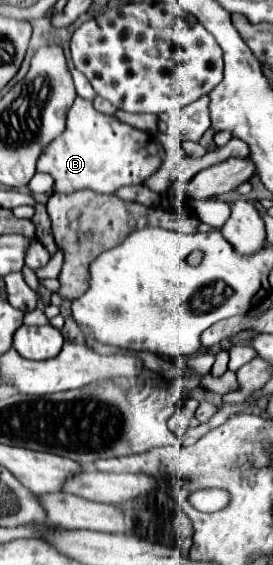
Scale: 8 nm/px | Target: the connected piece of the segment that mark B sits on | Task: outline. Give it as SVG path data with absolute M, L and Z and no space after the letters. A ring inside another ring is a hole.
M77 96L69 108L65 132L43 148L37 160L37 172L47 172L55 178L53 192L71 194L89 188L93 192L113 194L121 186L143 184L147 176L159 170L161 162L163 148L153 134L133 128L115 116L101 114L93 108L93 102Z

